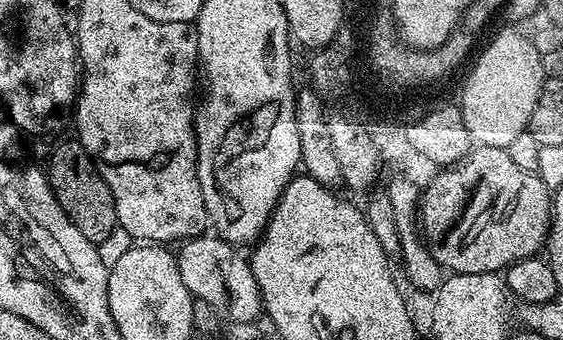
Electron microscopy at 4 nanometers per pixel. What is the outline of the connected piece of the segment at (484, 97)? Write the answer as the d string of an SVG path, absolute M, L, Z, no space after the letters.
M518 31L500 32L483 49L462 87L460 106L471 140L484 147L512 145L513 139L530 126L543 78L539 48L534 48Z

